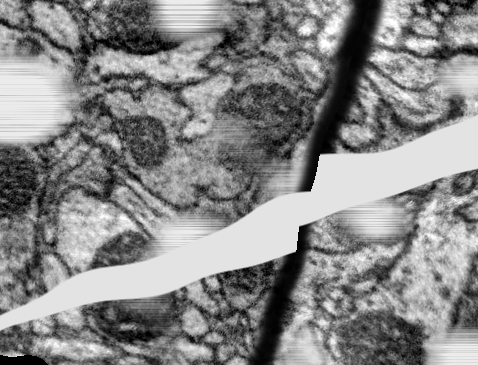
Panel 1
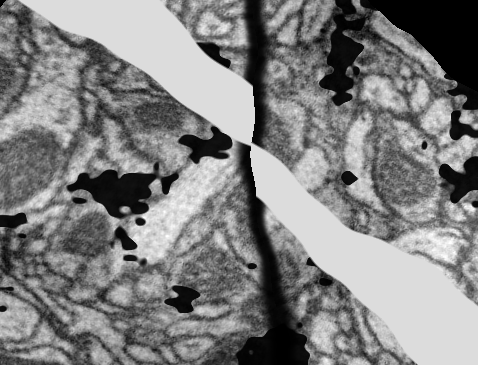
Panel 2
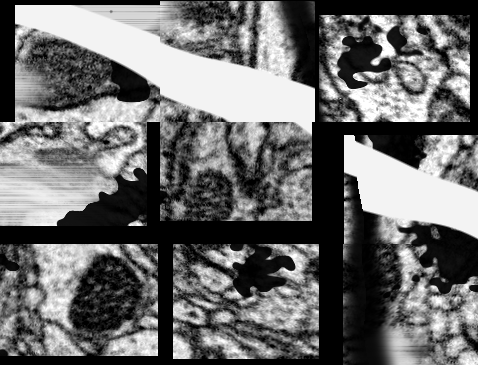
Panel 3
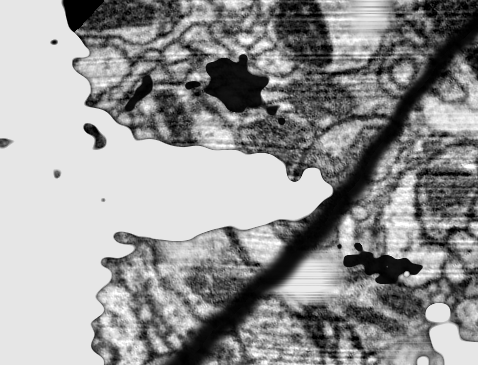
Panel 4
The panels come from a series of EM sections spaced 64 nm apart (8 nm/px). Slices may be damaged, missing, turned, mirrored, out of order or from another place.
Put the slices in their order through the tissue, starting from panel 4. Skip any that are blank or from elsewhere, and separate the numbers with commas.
4, 2, 1, 3

